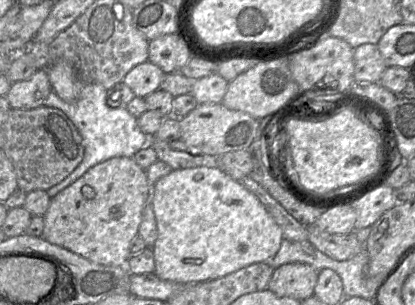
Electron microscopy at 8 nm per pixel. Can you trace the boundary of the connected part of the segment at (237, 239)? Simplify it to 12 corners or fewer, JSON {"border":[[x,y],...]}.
{"border":[[209,161],[152,186],[154,273],[194,284],[274,256],[281,227]]}

